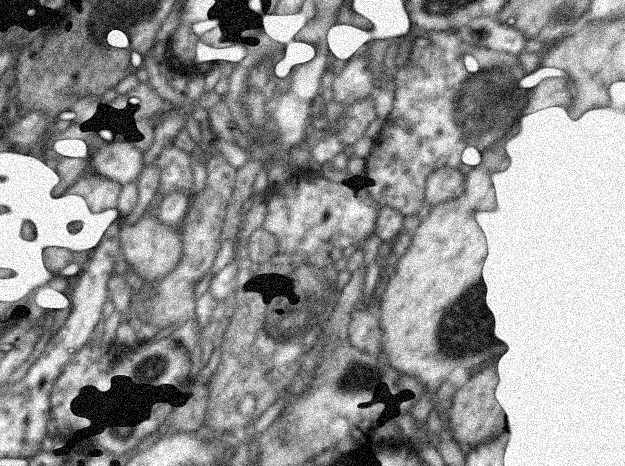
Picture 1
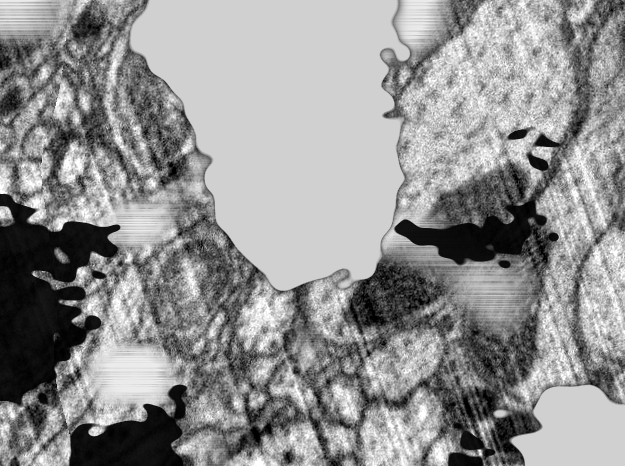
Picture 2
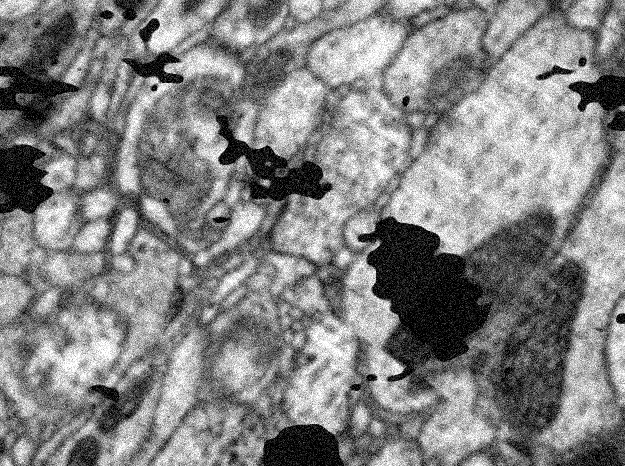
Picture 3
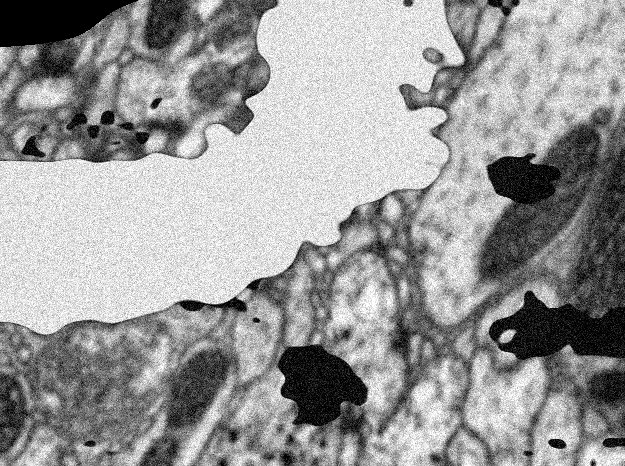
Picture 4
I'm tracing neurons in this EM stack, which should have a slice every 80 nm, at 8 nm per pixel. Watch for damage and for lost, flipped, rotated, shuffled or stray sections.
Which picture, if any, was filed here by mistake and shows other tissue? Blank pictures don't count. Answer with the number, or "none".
none

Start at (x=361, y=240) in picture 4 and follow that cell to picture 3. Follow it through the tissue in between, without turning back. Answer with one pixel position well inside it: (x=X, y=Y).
(x=280, y=272)

